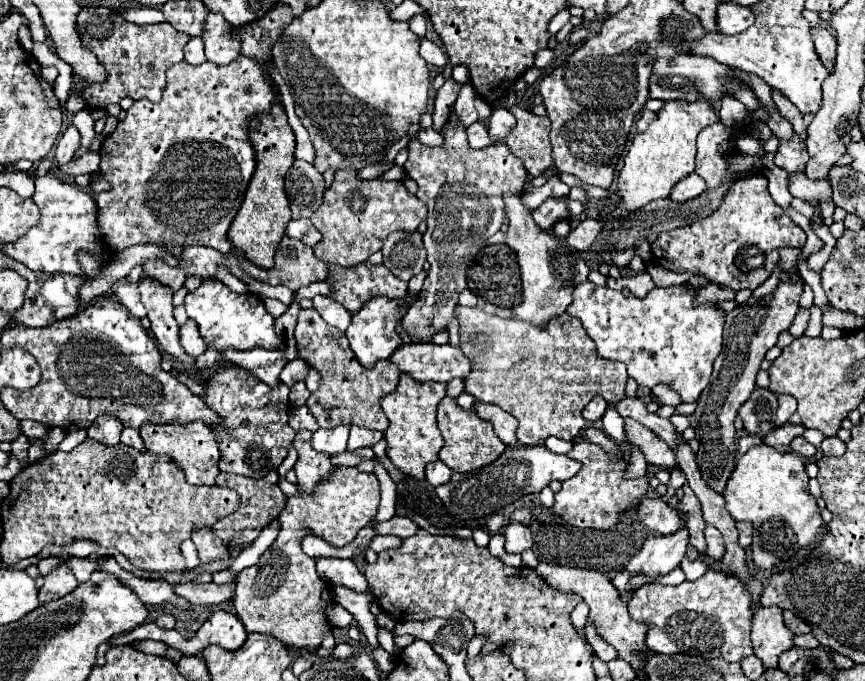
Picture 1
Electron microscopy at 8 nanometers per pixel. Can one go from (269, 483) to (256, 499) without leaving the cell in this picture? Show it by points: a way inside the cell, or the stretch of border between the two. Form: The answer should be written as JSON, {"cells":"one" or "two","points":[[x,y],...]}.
{"cells":"one","points":[[260,490]]}

